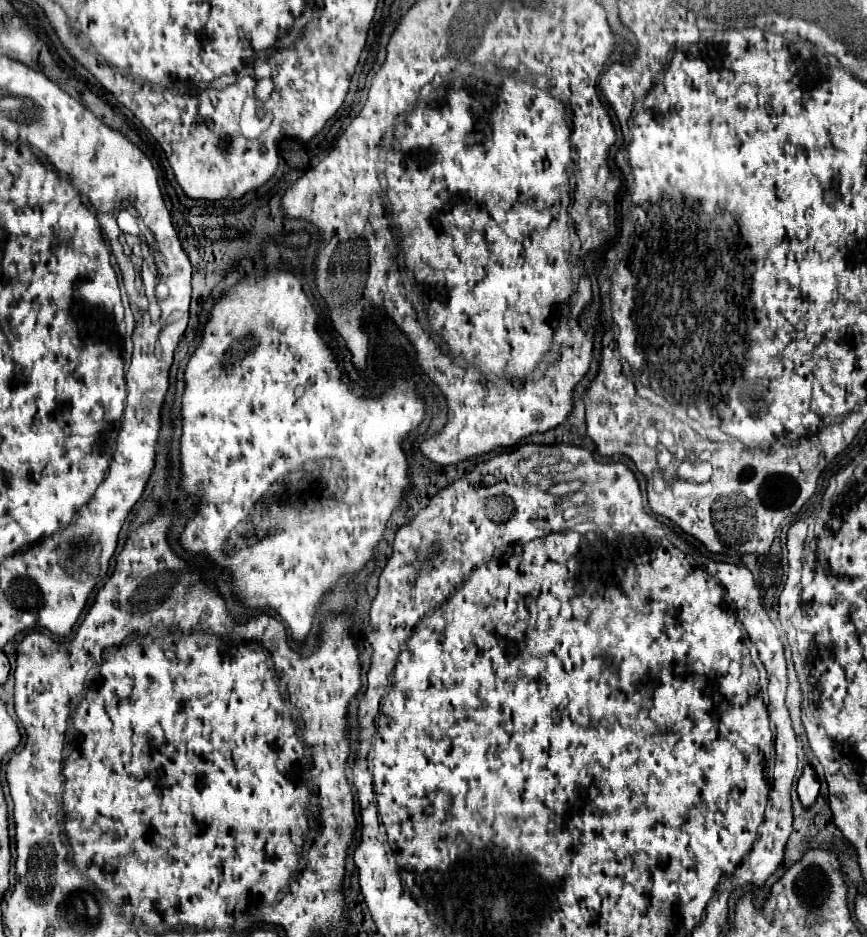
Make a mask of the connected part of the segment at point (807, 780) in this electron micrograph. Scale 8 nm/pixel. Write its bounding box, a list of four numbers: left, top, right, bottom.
[796,766,820,806]

